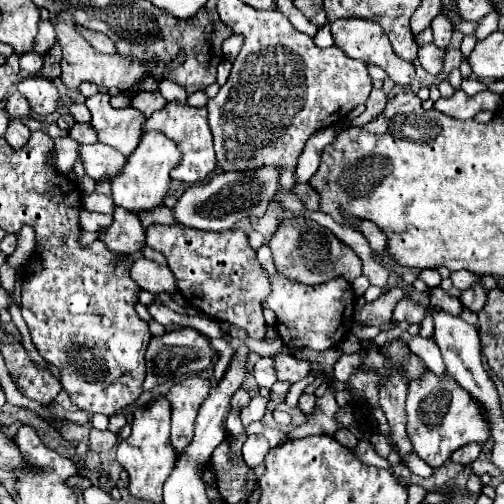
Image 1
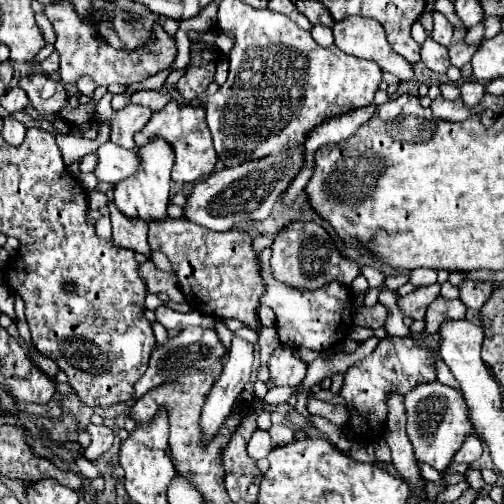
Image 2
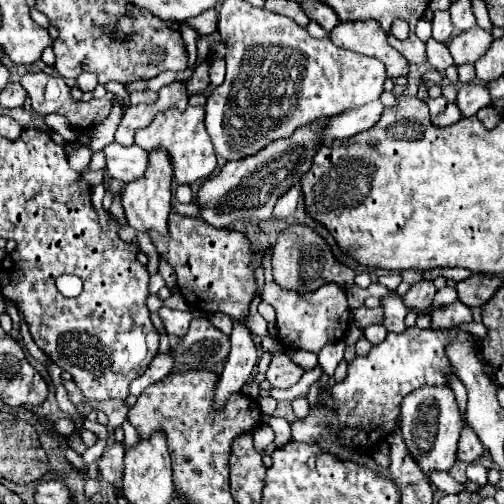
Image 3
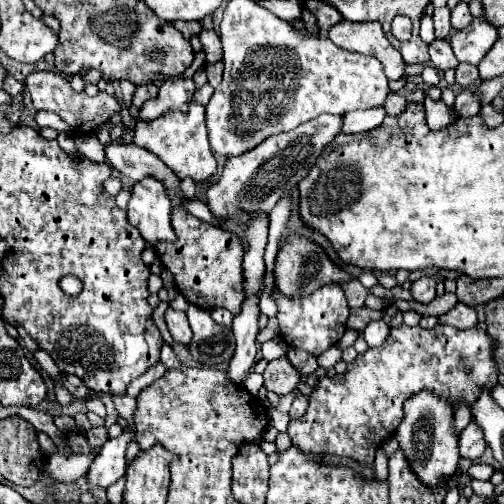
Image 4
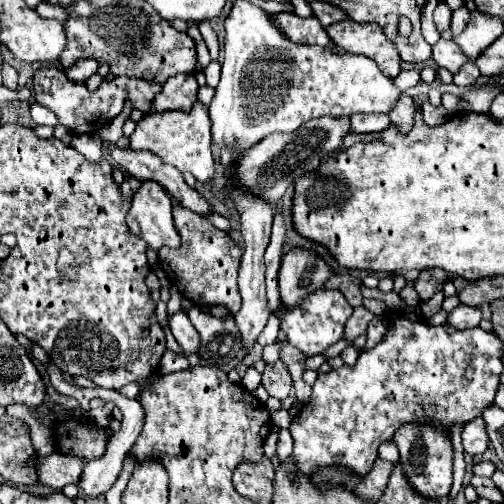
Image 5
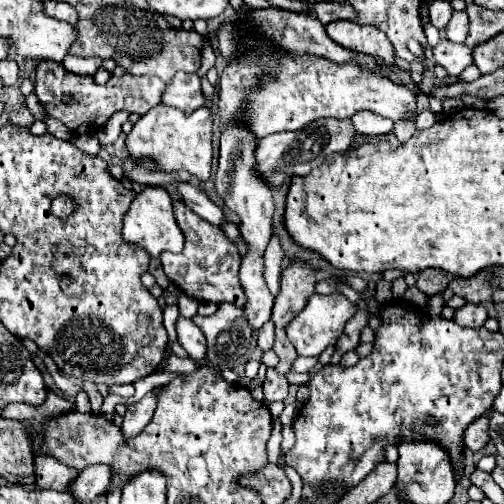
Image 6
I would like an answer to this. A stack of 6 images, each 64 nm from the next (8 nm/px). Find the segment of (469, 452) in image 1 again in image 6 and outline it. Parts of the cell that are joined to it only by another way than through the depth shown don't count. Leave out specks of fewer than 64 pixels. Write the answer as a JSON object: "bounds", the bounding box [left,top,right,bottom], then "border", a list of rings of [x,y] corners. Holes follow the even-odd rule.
{"bounds":[464,414,490,452],"border":[[[484,414],[484,416],[480,416],[480,420],[474,420],[468,426],[468,432],[464,432],[464,444],[466,444],[466,448],[478,452],[478,450],[482,450],[488,444],[488,440],[490,440],[490,436],[488,436],[488,424],[490,424],[490,418]]]}

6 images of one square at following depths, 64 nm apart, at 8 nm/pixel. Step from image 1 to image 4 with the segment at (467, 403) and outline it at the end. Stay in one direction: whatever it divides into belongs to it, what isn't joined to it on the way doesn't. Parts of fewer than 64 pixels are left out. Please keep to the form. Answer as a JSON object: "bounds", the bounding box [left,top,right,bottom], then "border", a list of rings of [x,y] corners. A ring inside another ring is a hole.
{"bounds":[394,392,460,488],"border":[[[420,392],[420,396],[412,396],[412,400],[404,404],[404,408],[404,420],[400,422],[394,436],[418,480],[428,488],[436,488],[444,480],[454,476],[460,460],[458,438],[454,436],[452,426],[454,408],[448,408],[448,404],[444,404],[444,400],[440,400],[438,396],[432,396],[432,392]]]}

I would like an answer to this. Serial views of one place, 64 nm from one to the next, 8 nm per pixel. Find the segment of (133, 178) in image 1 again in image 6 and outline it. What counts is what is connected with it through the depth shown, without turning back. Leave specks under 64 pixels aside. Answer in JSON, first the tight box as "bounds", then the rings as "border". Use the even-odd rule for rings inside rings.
{"bounds":[122,186,184,258],"border":[[[148,186],[136,196],[136,200],[130,204],[130,210],[124,216],[122,238],[130,244],[144,248],[154,258],[166,250],[168,252],[182,252],[184,234],[180,230],[180,226],[176,224],[176,218],[172,214],[172,198],[168,196],[168,192],[164,188]]]}

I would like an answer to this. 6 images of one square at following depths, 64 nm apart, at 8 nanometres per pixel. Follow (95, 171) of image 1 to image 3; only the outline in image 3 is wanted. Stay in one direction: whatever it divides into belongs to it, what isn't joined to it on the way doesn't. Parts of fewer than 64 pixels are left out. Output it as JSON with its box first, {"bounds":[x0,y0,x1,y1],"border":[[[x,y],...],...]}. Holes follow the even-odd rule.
{"bounds":[104,142,148,182],"border":[[[112,142],[104,148],[106,154],[106,168],[112,178],[122,182],[138,180],[146,168],[148,168],[148,152],[144,152],[140,146],[122,146],[118,142]]]}

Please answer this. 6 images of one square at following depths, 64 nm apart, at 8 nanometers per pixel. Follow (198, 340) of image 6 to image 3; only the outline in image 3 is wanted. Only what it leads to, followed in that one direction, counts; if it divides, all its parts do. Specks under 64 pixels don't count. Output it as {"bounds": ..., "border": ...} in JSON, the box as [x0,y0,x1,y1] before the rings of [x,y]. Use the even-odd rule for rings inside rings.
{"bounds":[158,306,192,338],"border":[[[162,306],[158,310],[168,334],[172,336],[178,336],[182,338],[186,332],[188,332],[188,326],[190,326],[190,320],[192,320],[192,314],[190,312],[178,312],[178,310],[170,310],[166,306]]]}

